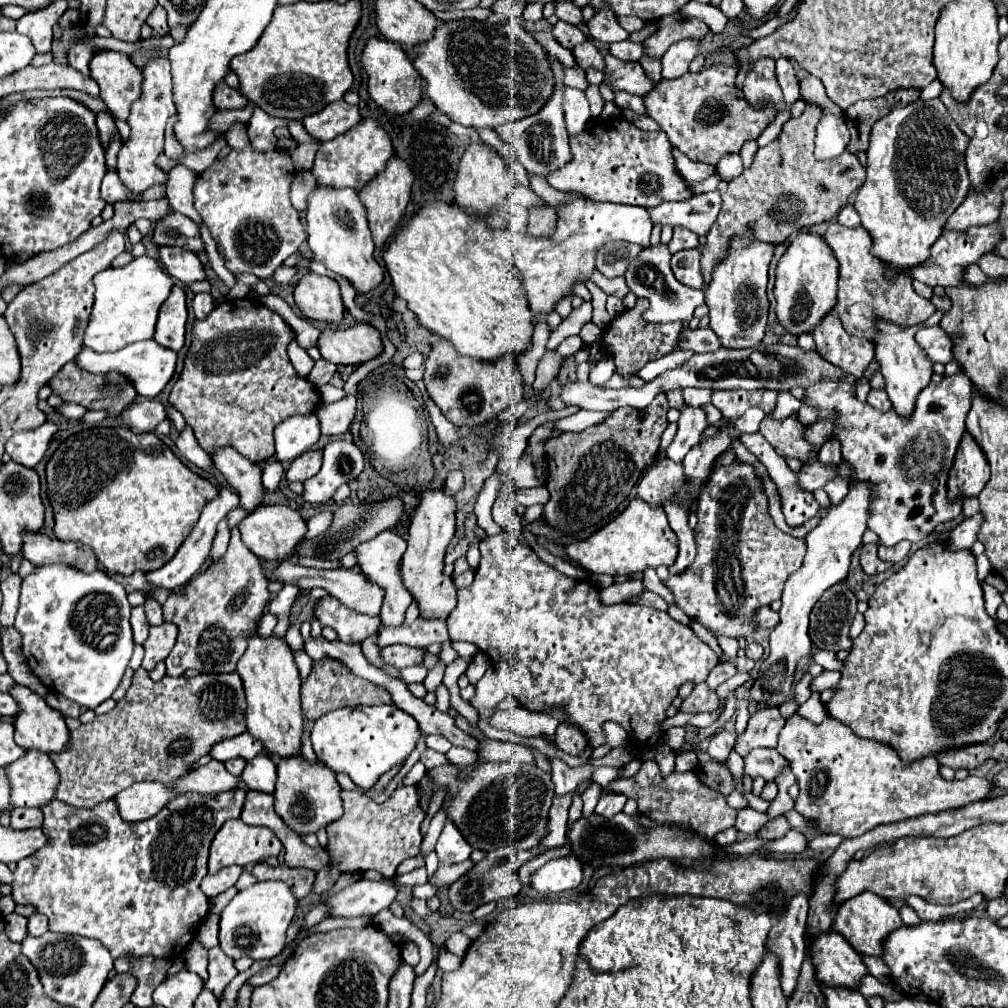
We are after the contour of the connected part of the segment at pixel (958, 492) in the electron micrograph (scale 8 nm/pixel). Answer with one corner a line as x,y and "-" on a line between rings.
966,433
948,475
948,499
976,497
990,479
990,467
980,447

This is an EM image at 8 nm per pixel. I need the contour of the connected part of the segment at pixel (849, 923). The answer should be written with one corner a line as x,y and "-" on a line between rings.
866,891
862,895
856,895
854,899
842,903
842,907
838,907
836,915
834,915
834,931
844,935
848,939
848,943
860,953
860,955
872,955
872,957
882,957
882,945
886,941
886,937
894,931
902,927
902,919
900,913
894,905
886,903
884,899
878,899
878,895

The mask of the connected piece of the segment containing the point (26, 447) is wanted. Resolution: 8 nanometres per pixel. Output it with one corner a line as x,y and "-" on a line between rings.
46,421
34,431
22,431
6,443
6,453
12,457
14,463
20,463
24,467
36,467
42,461
48,443
56,431
58,427
52,421

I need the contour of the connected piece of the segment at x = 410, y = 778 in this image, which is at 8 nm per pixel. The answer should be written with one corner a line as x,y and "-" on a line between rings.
416,763
410,771
408,771
408,775
404,777
404,785
416,785
420,779
422,779
422,775
424,775
424,771
426,771
426,767
424,767
424,763

